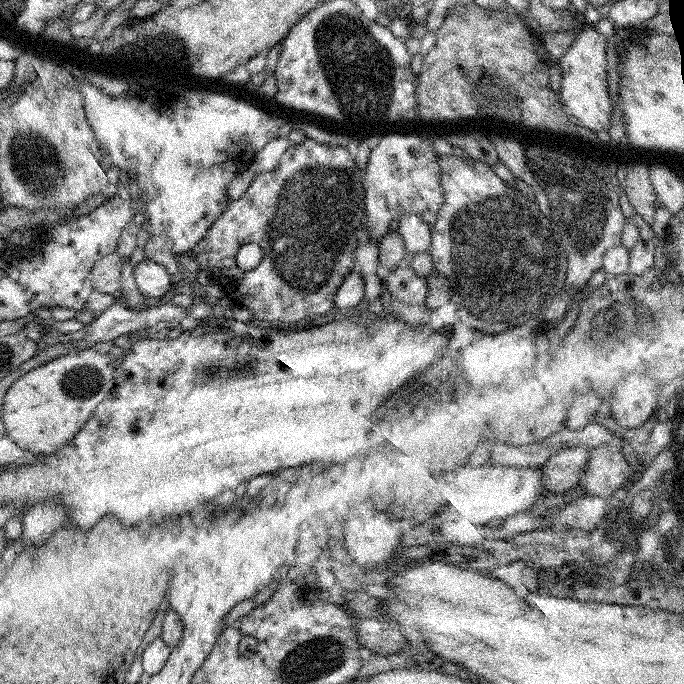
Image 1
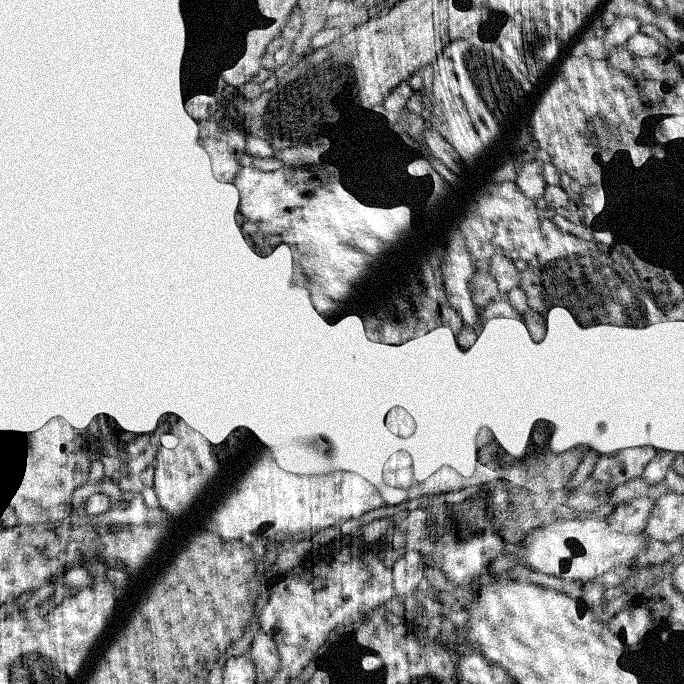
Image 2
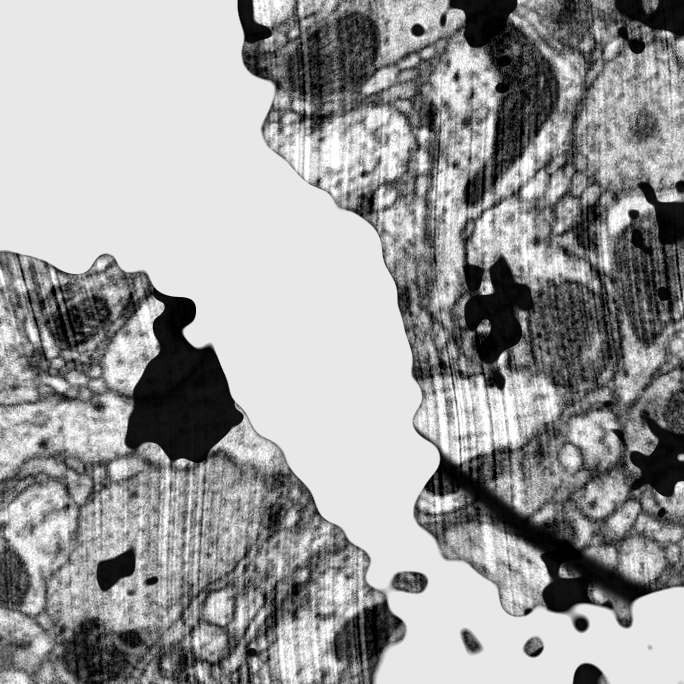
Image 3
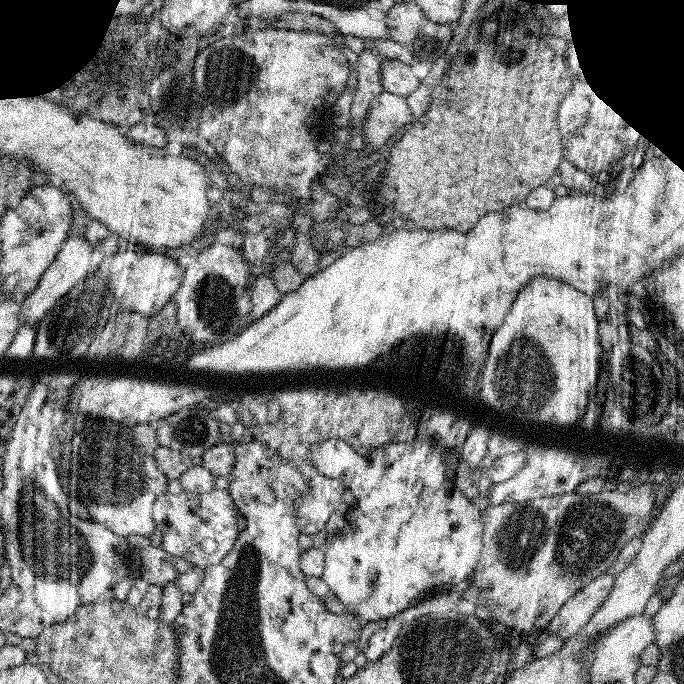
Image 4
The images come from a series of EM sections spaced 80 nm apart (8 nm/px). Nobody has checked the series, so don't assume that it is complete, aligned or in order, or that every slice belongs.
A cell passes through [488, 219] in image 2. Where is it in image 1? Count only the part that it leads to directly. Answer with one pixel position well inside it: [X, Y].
[405, 174]

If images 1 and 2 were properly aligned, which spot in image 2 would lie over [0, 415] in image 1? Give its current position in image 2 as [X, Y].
[155, 481]

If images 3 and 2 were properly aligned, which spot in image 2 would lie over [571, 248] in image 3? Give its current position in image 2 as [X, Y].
[567, 227]

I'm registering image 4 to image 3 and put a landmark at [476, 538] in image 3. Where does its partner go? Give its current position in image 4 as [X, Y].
[165, 221]

